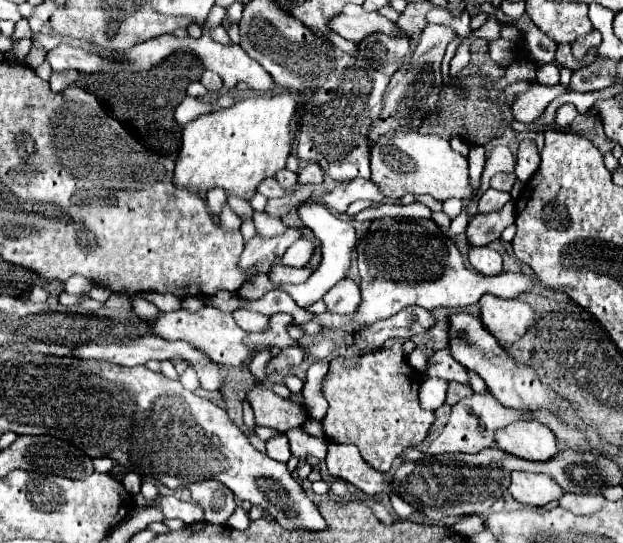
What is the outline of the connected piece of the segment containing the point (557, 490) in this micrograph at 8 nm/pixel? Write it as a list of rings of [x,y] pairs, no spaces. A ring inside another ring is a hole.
[[[512,471],[512,483],[508,491],[518,503],[530,507],[544,507],[546,503],[564,495],[562,487],[552,477],[526,471]]]

